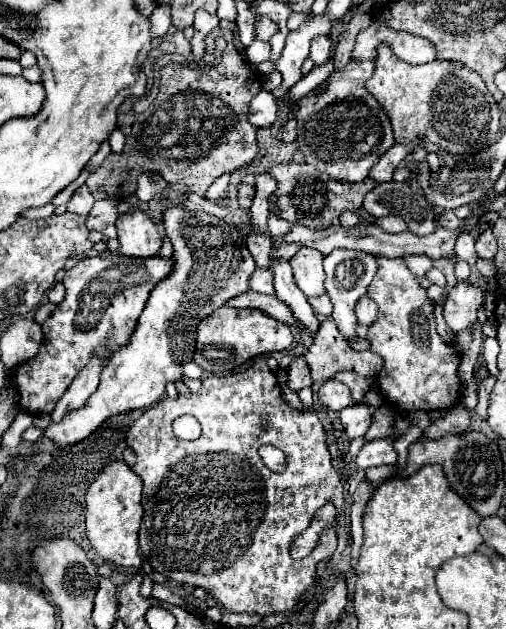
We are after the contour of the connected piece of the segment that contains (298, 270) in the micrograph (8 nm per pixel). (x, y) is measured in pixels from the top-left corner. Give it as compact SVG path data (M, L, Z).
M301 247L291 257L291 267L295 275L295 285L307 295L307 297L319 297L325 293L323 281L323 255L311 247Z

